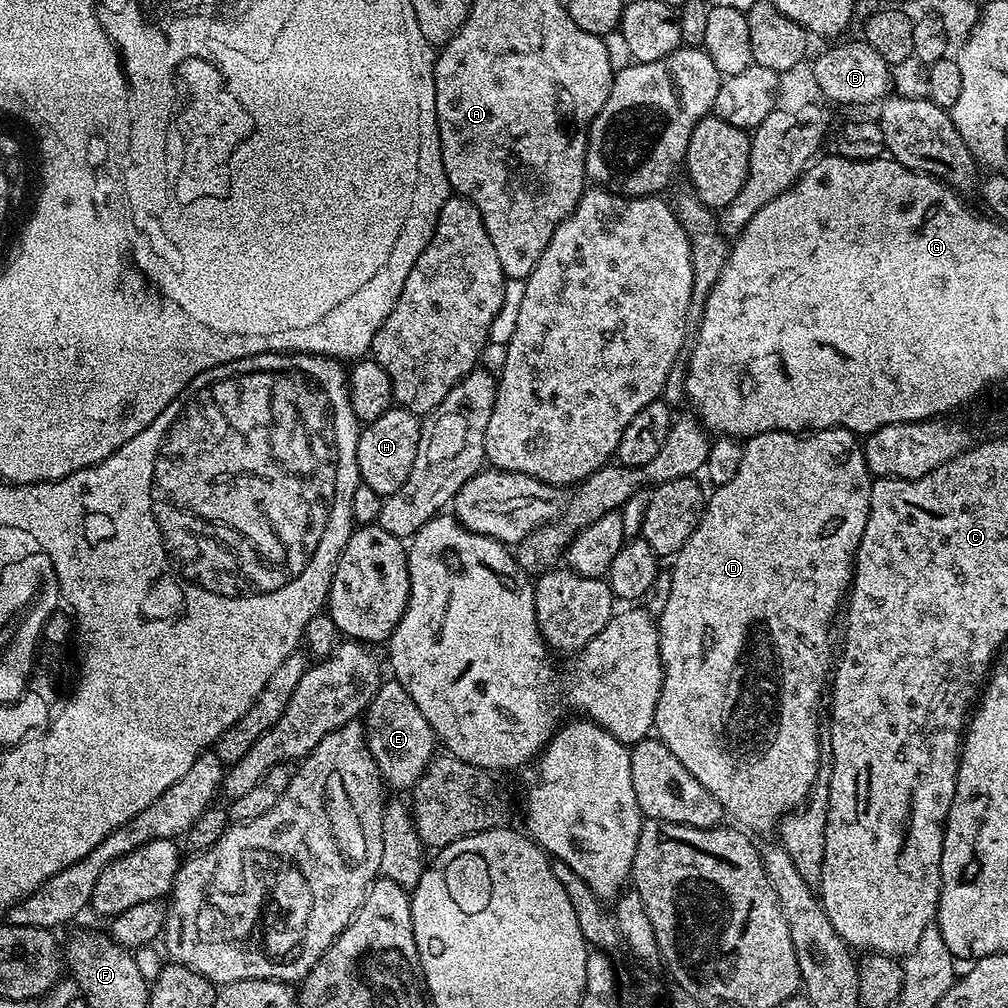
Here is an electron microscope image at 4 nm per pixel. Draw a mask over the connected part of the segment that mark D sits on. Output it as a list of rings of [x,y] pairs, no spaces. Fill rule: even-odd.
[[[822,428],[819,430],[809,431],[807,434],[797,434],[794,432],[763,432],[757,436],[749,436],[743,441],[743,452],[741,454],[741,464],[738,466],[737,473],[730,482],[717,487],[712,496],[709,495],[706,500],[704,509],[704,517],[700,520],[700,525],[694,530],[694,534],[690,534],[690,538],[684,545],[680,547],[680,551],[674,557],[676,565],[670,568],[672,577],[670,578],[670,599],[666,602],[666,610],[662,610],[662,614],[658,618],[658,627],[660,630],[660,657],[664,663],[664,681],[662,682],[662,690],[658,694],[658,706],[656,707],[656,723],[654,725],[655,735],[666,746],[670,746],[670,750],[674,750],[674,758],[678,758],[678,762],[682,762],[682,766],[686,766],[686,770],[690,770],[690,774],[694,774],[694,778],[698,778],[698,782],[702,782],[702,786],[706,786],[706,790],[710,790],[710,794],[714,794],[714,798],[718,798],[718,802],[722,802],[725,813],[729,817],[732,816],[737,825],[741,829],[747,830],[749,833],[768,832],[779,825],[780,819],[787,816],[788,813],[796,811],[807,800],[808,795],[812,793],[812,787],[816,781],[816,775],[820,769],[820,742],[822,733],[820,733],[820,691],[825,691],[826,685],[830,680],[830,669],[834,664],[834,652],[832,656],[832,644],[828,641],[828,627],[832,624],[832,619],[836,616],[836,611],[841,611],[842,601],[845,599],[846,593],[849,591],[850,585],[854,580],[854,565],[856,563],[856,551],[860,545],[862,534],[866,530],[866,522],[868,521],[868,507],[870,506],[870,494],[872,493],[872,481],[874,479],[871,472],[868,471],[868,463],[864,457],[864,450],[861,441],[858,439],[857,433],[847,432],[845,428]]]

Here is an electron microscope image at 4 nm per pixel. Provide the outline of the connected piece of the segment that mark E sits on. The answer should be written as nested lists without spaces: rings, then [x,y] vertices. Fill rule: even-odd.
[[[388,678],[380,685],[362,716],[368,749],[380,771],[380,779],[389,789],[411,789],[428,769],[428,763],[437,755],[436,732],[422,718],[422,710],[414,706],[410,694],[395,679]]]

